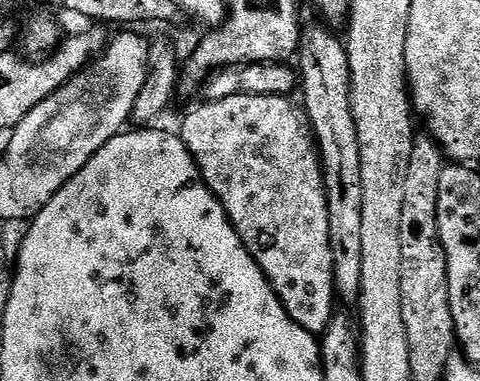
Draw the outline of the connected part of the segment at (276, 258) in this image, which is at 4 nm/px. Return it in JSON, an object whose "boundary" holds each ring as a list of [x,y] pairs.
{"boundary":[[[252,94],[225,96],[225,100],[217,100],[216,102],[204,101],[203,106],[197,107],[184,120],[181,137],[197,164],[204,187],[225,208],[233,228],[241,236],[244,248],[251,253],[253,260],[257,260],[261,272],[271,281],[271,287],[277,292],[285,312],[289,312],[289,316],[293,316],[293,320],[297,320],[297,324],[301,324],[301,328],[305,328],[310,334],[321,336],[327,330],[327,325],[331,323],[334,313],[332,310],[334,306],[335,308],[337,306],[333,252],[329,244],[329,212],[327,211],[327,197],[323,187],[323,168],[319,161],[319,148],[315,144],[315,134],[311,130],[311,121],[307,119],[307,113],[304,112],[302,105],[298,101],[291,101],[295,100],[287,96],[253,96]]]}

